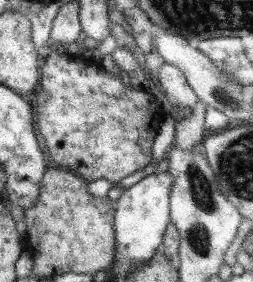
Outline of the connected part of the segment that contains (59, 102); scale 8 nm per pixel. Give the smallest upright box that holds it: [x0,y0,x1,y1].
[35,49,166,184]

